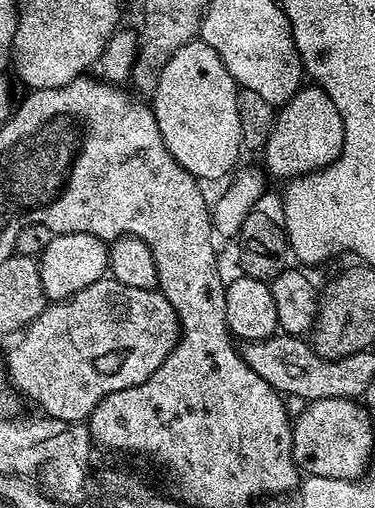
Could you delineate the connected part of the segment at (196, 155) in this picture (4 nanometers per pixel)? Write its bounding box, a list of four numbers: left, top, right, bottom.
[152,40,244,179]

